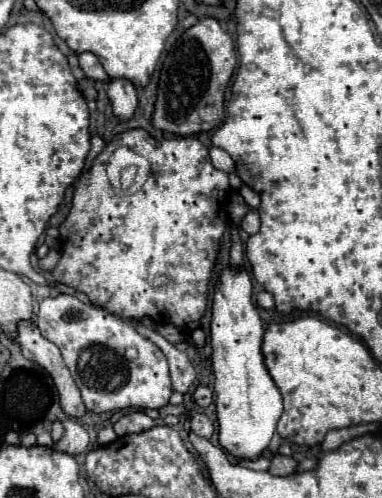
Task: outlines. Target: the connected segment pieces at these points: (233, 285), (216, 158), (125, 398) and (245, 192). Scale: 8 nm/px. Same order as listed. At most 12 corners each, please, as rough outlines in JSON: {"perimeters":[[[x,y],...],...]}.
{"perimeters":[[[223,270],[211,348],[219,444],[257,460],[283,414],[251,278]],[[211,148],[211,162],[217,170],[231,172],[235,168],[229,154]],[[59,294],[35,322],[87,410],[163,408],[165,354],[123,318]],[[242,185],[240,194],[252,209],[260,206],[260,196],[252,188]]]}

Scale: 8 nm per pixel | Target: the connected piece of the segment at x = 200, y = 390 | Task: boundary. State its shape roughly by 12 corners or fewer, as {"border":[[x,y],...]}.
{"border":[[199,384],[193,398],[201,408],[211,404],[211,388]]}

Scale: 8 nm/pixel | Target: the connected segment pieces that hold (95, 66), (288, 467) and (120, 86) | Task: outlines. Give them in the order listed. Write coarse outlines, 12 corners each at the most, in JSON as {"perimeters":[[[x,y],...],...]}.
{"perimeters":[[[79,54],[79,66],[91,80],[109,80],[97,56]],[[279,456],[271,460],[273,476],[289,476],[297,468],[295,458]],[[115,78],[109,100],[117,118],[131,118],[137,108],[133,82]]]}

